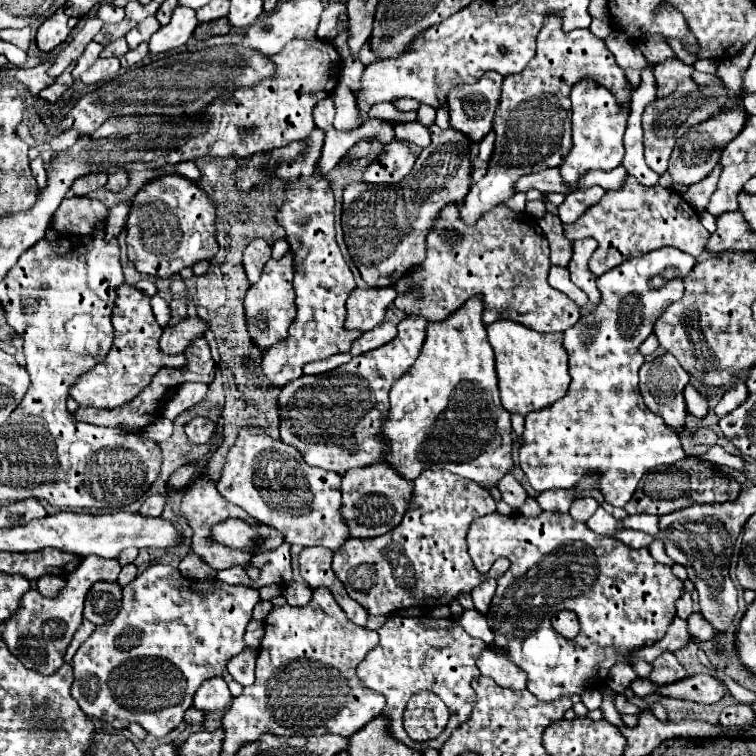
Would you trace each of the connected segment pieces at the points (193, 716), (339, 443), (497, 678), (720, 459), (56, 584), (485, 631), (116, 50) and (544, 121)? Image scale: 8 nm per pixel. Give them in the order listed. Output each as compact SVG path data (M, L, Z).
M190 706L188 710L186 710L186 716L184 716L184 722L186 724L202 724L206 720L206 712L202 712L202 710L196 710L194 706Z
M410 314L398 324L398 334L392 342L354 356L348 364L342 364L328 374L302 376L288 382L278 398L282 442L296 446L306 464L338 474L344 474L356 466L382 462L386 456L386 446L380 440L380 426L390 410L388 392L418 358L426 336L426 324L426 318Z
M486 648L478 658L478 668L484 676L490 676L498 686L512 688L512 690L524 690L526 688L526 672L518 668L512 660L506 656Z
M712 446L704 458L700 460L706 460L706 462L712 462L712 464L720 464L720 466L730 466L730 468L736 468L736 470L742 470L744 468L744 460L740 456L734 456L734 454L728 454L724 448L720 446Z
M40 576L36 584L44 596L56 596L62 590L62 586L66 584L66 580L62 576Z
M472 608L472 610L464 610L464 614L456 620L458 624L462 624L462 628L474 638L479 638L488 644L488 646L492 646L490 642L494 640L494 636L492 636L492 632L490 632L490 628L488 628L488 624L486 624L486 618L476 610L476 608Z
M118 38L118 40L110 42L108 46L104 46L104 50L102 50L100 56L122 56L122 54L126 54L128 50L130 50L130 48L128 48L128 44L126 44L126 38Z
M548 16L538 34L536 56L520 74L504 78L500 104L494 116L496 148L488 164L488 174L470 186L470 192L460 204L460 216L466 224L476 224L484 212L508 200L514 194L514 180L520 176L562 164L570 150L570 88L582 80L582 76L592 76L592 80L612 88L622 102L630 98L624 70L616 66L614 54L606 44L590 30L564 32L560 26L560 16Z

